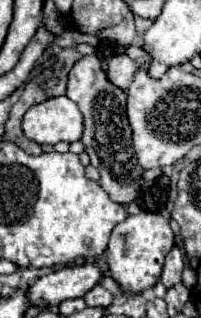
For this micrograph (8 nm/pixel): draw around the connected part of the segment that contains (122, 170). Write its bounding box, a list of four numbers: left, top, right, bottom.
[67,55,143,203]

